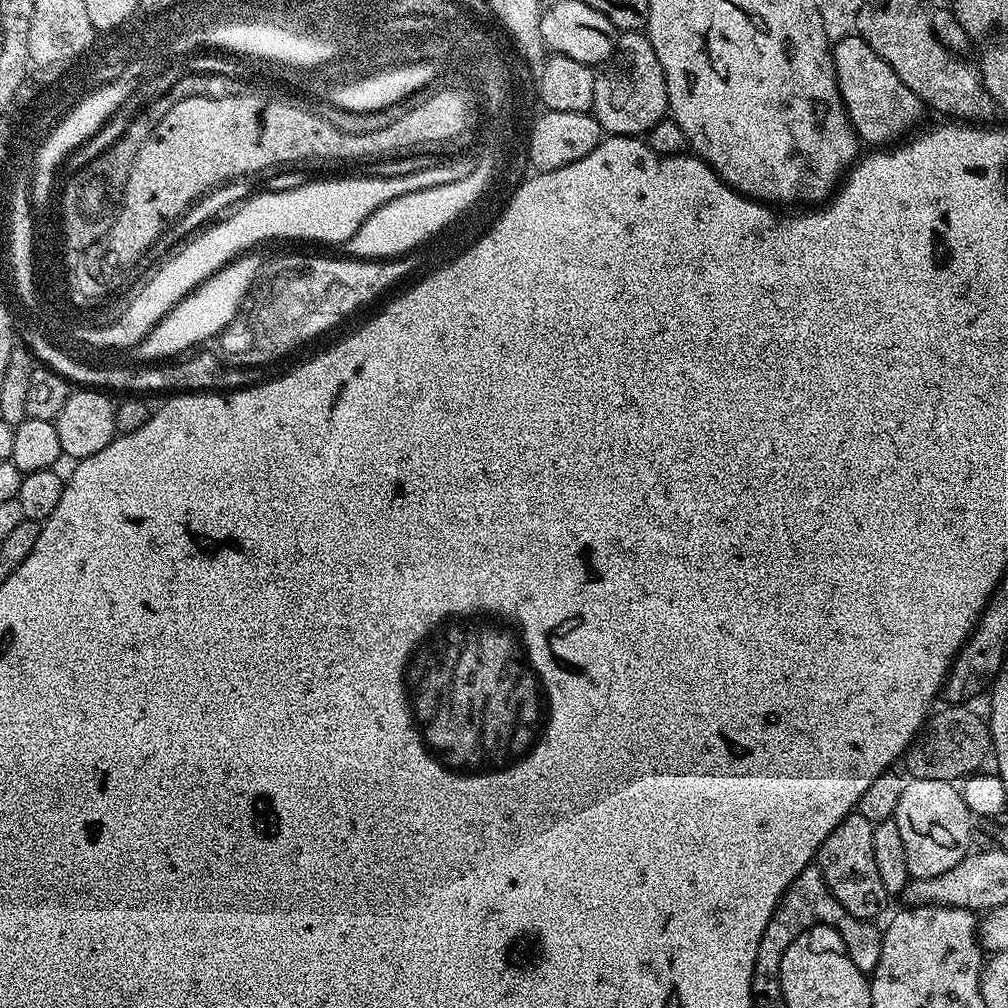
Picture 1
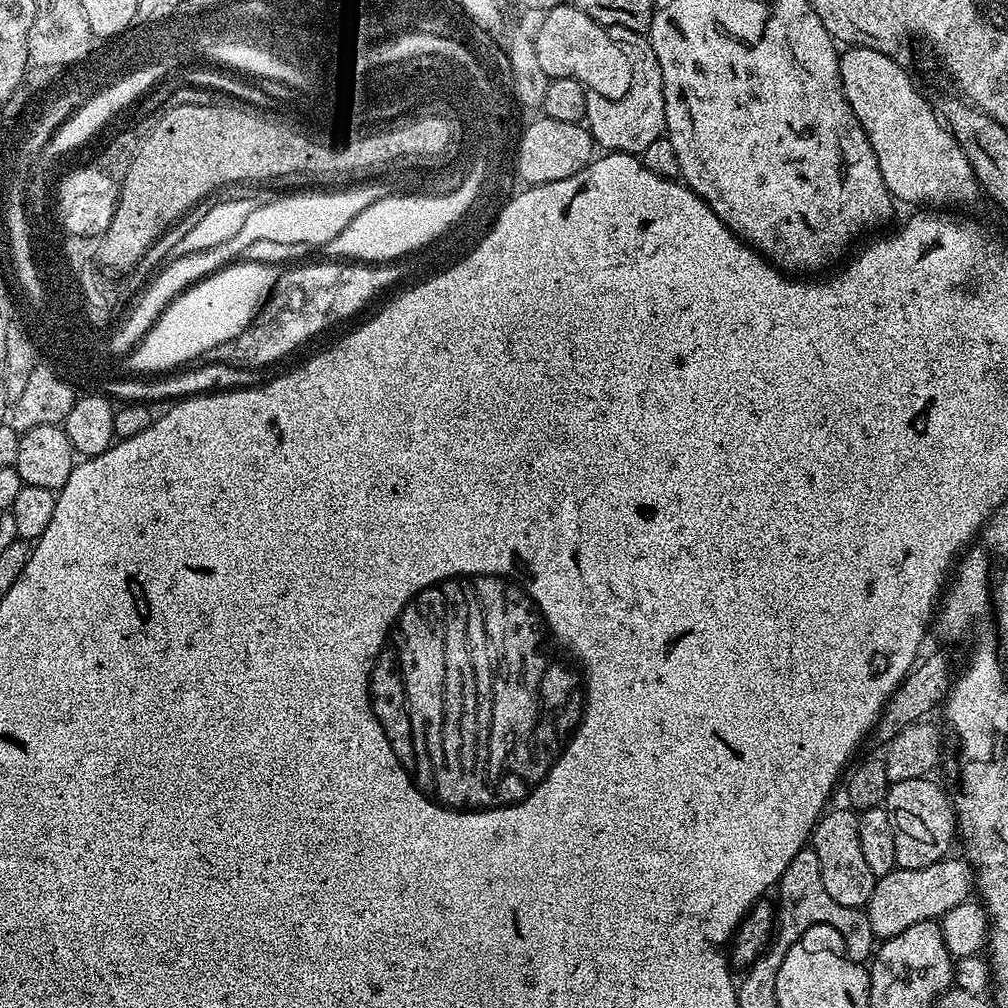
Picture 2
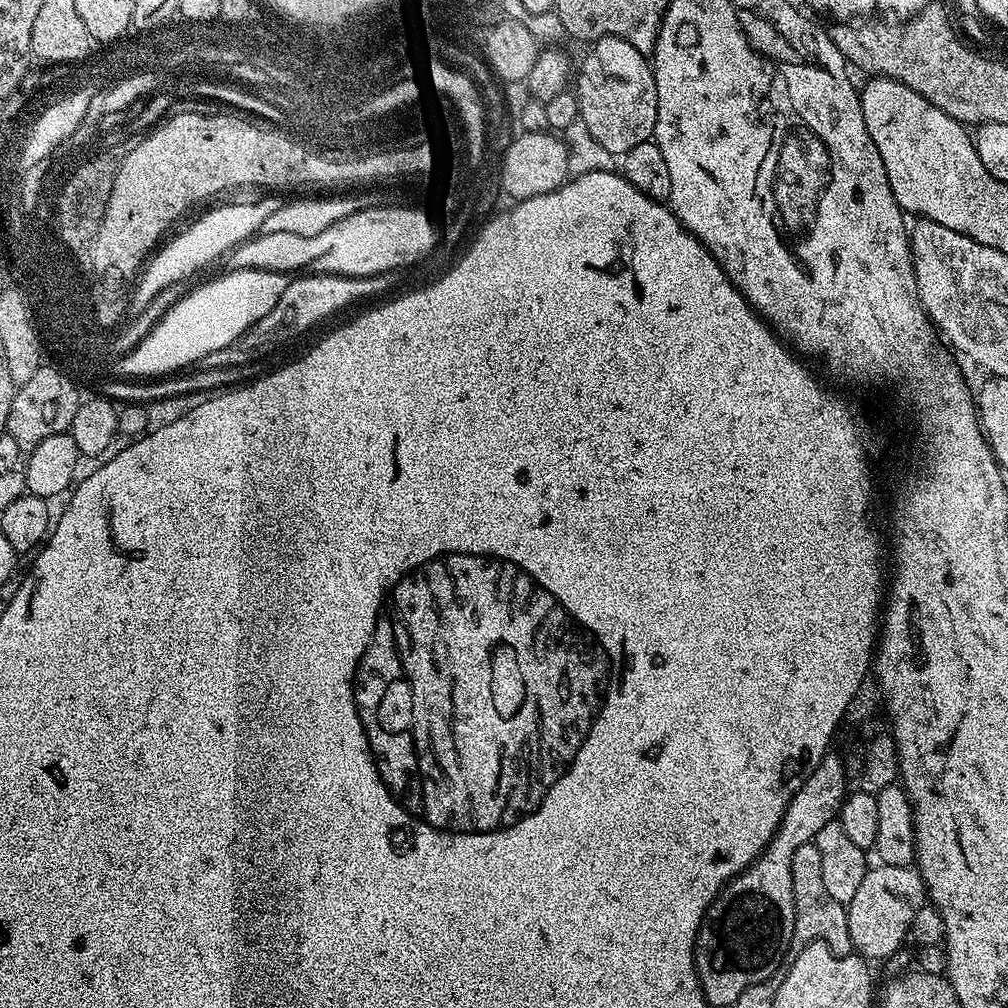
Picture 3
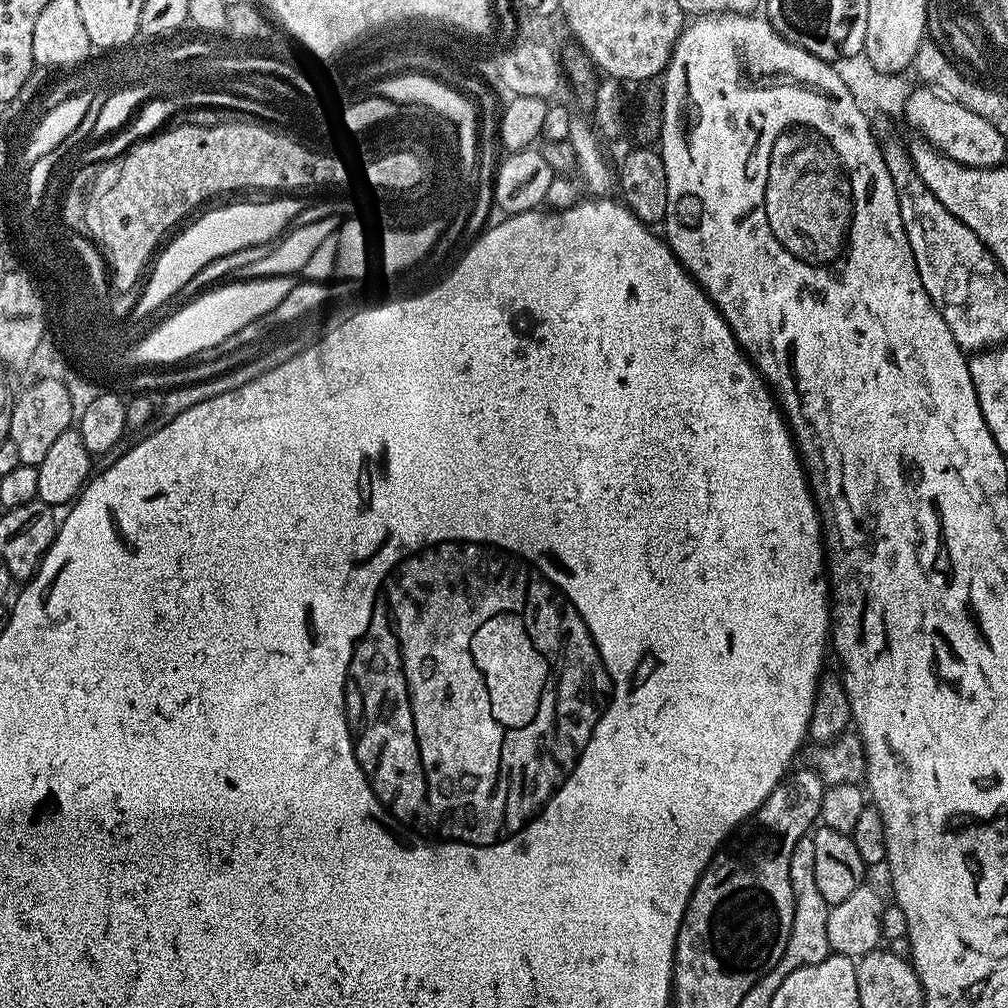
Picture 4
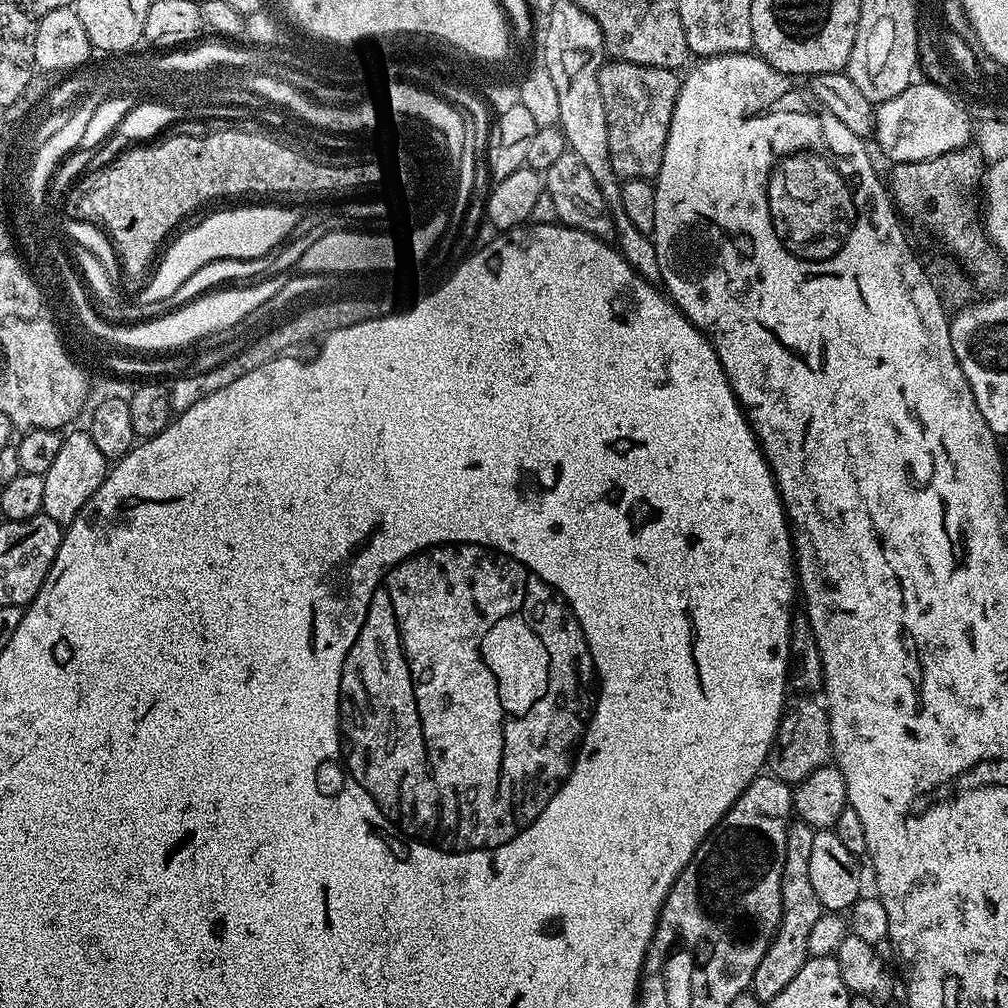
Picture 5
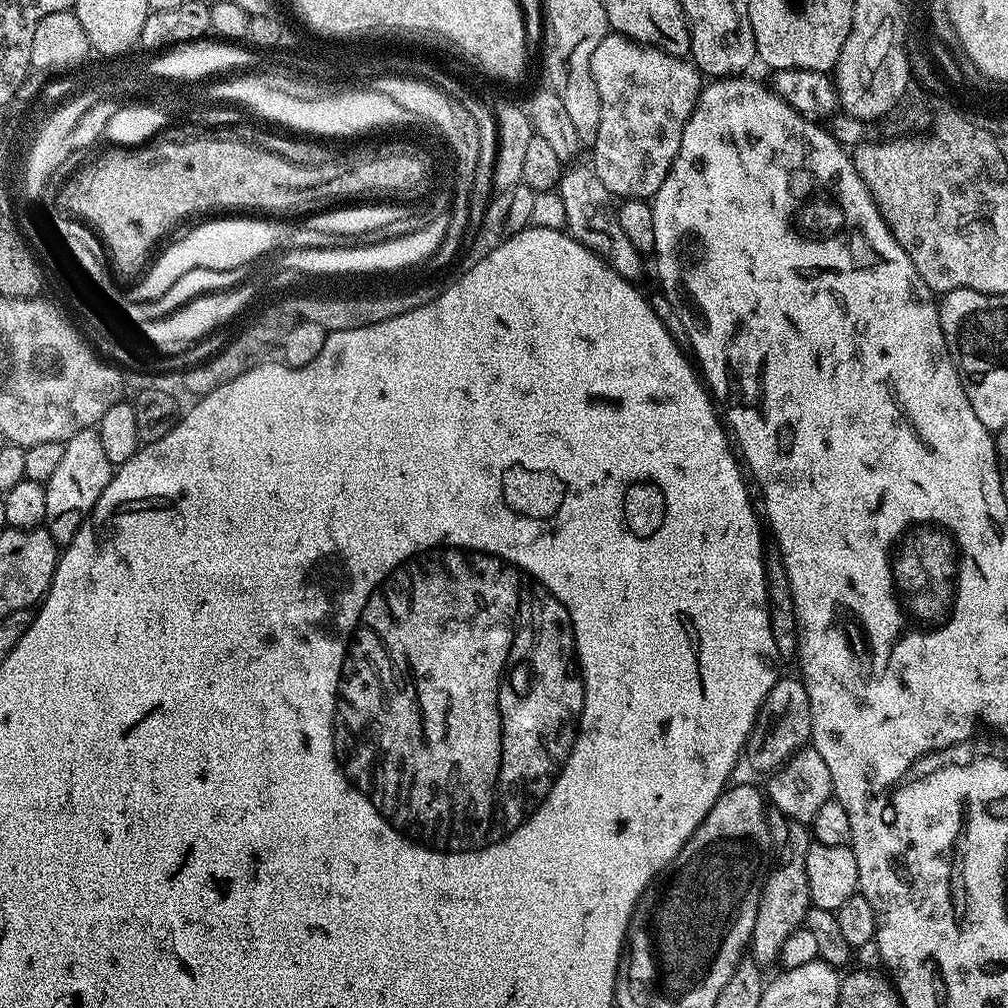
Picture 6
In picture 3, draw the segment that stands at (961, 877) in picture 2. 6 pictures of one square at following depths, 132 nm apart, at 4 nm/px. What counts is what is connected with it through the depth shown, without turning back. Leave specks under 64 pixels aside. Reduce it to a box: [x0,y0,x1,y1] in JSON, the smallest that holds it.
[846,863,925,961]

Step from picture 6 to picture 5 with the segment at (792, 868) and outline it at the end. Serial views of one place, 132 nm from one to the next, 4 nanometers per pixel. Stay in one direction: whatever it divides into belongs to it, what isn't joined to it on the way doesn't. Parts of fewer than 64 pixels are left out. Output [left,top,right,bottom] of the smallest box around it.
[750,818,822,1002]

